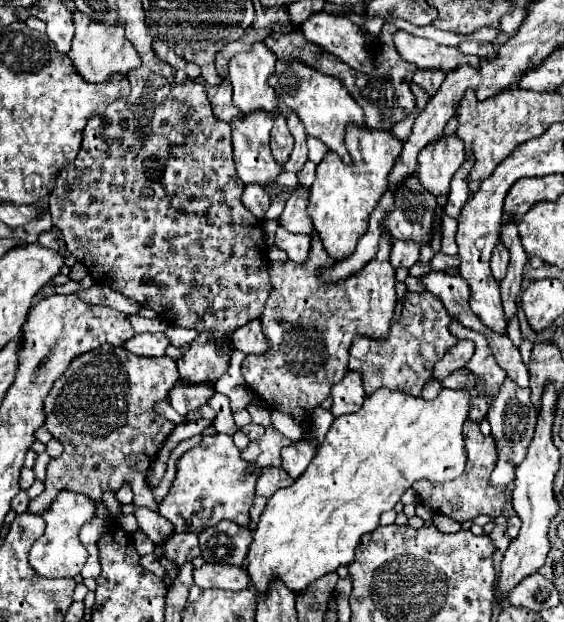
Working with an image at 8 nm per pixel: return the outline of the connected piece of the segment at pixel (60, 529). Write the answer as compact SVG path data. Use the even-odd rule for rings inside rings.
M60 493L52 507L42 515L46 521L44 535L32 545L30 549L30 565L42 577L76 577L80 567L84 565L86 549L78 539L78 533L84 523L96 517L96 503L90 497L76 495L76 493Z

